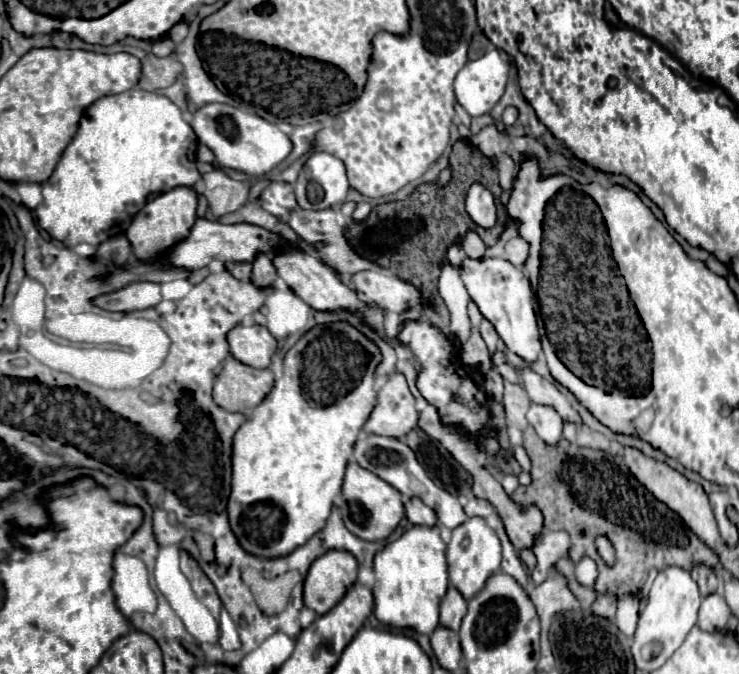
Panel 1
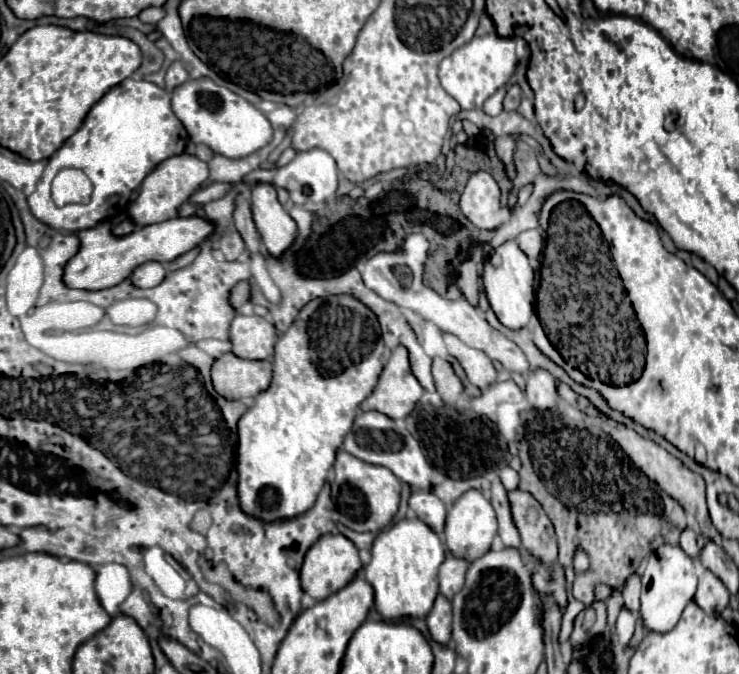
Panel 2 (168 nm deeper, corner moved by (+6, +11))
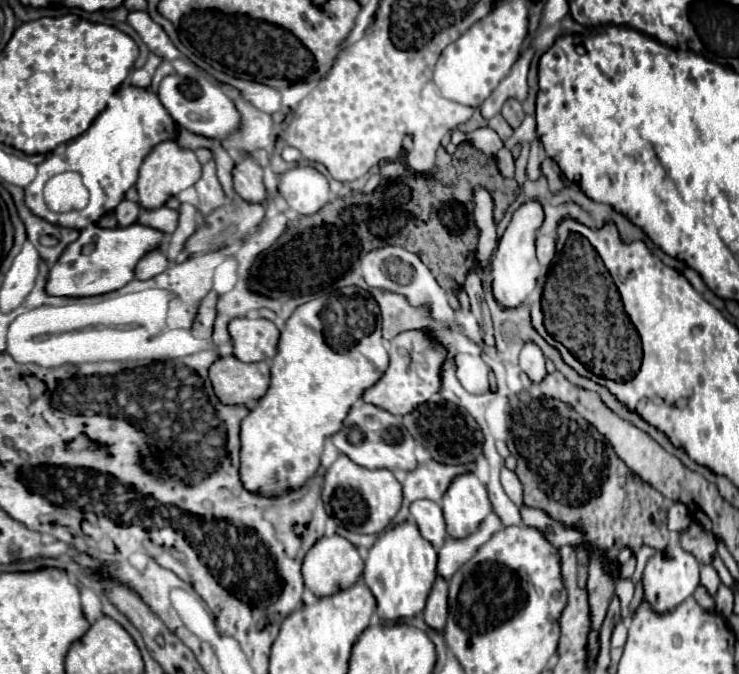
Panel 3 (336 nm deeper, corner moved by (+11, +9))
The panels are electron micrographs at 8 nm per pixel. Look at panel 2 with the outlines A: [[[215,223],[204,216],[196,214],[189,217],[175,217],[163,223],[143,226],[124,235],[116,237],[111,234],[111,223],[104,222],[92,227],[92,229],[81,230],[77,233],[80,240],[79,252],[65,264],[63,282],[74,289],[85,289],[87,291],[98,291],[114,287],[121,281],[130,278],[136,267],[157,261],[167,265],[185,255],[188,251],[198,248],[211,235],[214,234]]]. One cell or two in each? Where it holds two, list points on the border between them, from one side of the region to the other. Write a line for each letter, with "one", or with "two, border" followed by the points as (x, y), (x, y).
A: one

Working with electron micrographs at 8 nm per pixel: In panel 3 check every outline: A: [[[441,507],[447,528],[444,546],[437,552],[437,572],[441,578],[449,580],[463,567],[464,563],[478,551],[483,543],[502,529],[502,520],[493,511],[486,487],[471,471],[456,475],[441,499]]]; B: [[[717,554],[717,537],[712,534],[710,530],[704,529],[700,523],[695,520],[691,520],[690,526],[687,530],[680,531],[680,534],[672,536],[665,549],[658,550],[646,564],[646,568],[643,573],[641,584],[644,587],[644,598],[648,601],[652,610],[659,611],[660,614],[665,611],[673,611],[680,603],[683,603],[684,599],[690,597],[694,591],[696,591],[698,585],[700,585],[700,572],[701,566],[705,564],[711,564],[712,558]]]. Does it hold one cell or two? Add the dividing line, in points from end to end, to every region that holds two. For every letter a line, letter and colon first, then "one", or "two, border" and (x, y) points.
A: two, border (492, 509), (477, 528), (466, 537), (457, 538), (448, 535)
B: two, border (677, 536), (679, 544), (701, 565)

